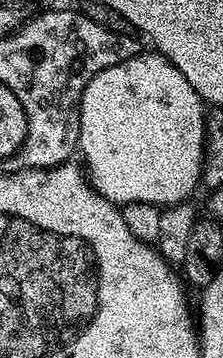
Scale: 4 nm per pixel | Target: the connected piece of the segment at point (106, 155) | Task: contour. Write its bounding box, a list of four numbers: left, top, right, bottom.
[79,51,206,207]

